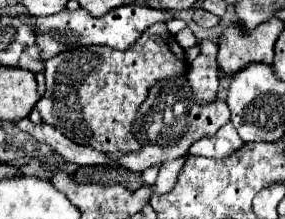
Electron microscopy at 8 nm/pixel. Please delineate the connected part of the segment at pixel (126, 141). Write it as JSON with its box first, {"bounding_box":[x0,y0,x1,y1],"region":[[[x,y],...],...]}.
{"bounding_box":[35,23,185,153],"region":[[[155,23],[125,51],[103,45],[75,47],[57,53],[45,67],[47,91],[35,105],[41,119],[73,143],[89,145],[101,153],[129,153],[139,149],[131,135],[139,103],[143,103],[149,87],[159,79],[185,73],[185,51],[167,31],[165,23]]]}

